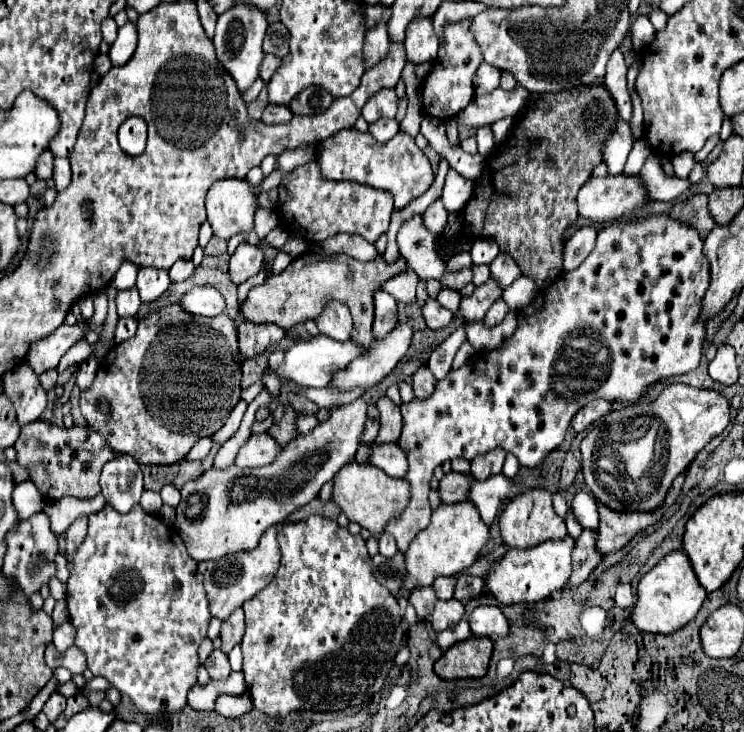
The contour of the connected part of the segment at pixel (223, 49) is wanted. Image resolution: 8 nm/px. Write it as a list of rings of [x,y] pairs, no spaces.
[[[245,4],[233,6],[225,14],[221,14],[217,20],[217,32],[213,38],[215,54],[217,54],[217,60],[221,62],[221,66],[233,76],[241,94],[245,94],[253,86],[253,82],[259,78],[259,66],[265,58],[265,52],[263,52],[265,32],[267,32],[265,12],[261,12],[257,8],[249,8]]]

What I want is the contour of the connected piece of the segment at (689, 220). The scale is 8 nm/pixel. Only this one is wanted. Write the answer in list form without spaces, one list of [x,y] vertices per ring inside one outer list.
[[[697,194],[697,196],[691,196],[689,200],[677,202],[669,216],[679,220],[681,224],[689,224],[691,228],[695,228],[703,240],[715,228],[715,220],[707,208],[707,196],[705,194]]]

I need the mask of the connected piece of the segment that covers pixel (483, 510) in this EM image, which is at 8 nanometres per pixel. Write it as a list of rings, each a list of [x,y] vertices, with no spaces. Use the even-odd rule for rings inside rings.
[[[505,474],[491,476],[483,482],[471,484],[469,502],[473,502],[485,520],[485,524],[491,524],[495,520],[495,512],[509,500],[509,492],[517,488],[513,478],[507,478]]]

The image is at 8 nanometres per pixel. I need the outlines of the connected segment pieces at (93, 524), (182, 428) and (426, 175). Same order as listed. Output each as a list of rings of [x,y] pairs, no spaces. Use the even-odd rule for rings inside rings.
[[[107,504],[103,510],[89,516],[87,536],[77,548],[69,570],[67,606],[71,624],[77,630],[75,646],[85,652],[87,668],[93,676],[105,678],[121,696],[131,698],[133,706],[143,714],[173,714],[187,708],[187,696],[197,686],[201,666],[197,650],[207,638],[213,616],[197,562],[187,554],[177,530],[163,524],[159,516],[145,512],[139,504],[127,514],[119,514]]]
[[[171,304],[165,306],[161,312],[139,320],[139,328],[137,334],[127,340],[121,342],[117,346],[113,346],[99,362],[99,370],[97,370],[97,378],[93,382],[93,386],[85,392],[81,392],[81,412],[87,420],[89,426],[93,426],[93,430],[97,434],[101,434],[103,438],[107,438],[105,442],[113,448],[113,452],[117,454],[131,454],[139,464],[175,464],[179,460],[183,460],[189,450],[205,436],[213,436],[229,418],[231,410],[235,408],[235,404],[241,400],[241,354],[239,354],[239,344],[237,344],[237,332],[233,326],[233,320],[227,314],[215,316],[215,318],[205,318],[205,316],[193,316],[191,312],[185,312],[185,308],[181,308],[179,304]],[[99,402],[105,402],[109,406],[109,412],[105,412],[101,408]]]
[[[353,128],[337,132],[337,136],[329,136],[329,140],[317,144],[317,164],[323,178],[351,180],[359,184],[369,184],[373,188],[389,190],[395,198],[395,208],[403,208],[411,200],[427,192],[435,178],[427,156],[405,132],[399,132],[387,144],[379,144],[377,140],[373,140],[373,136],[369,136],[369,132],[361,134]]]

